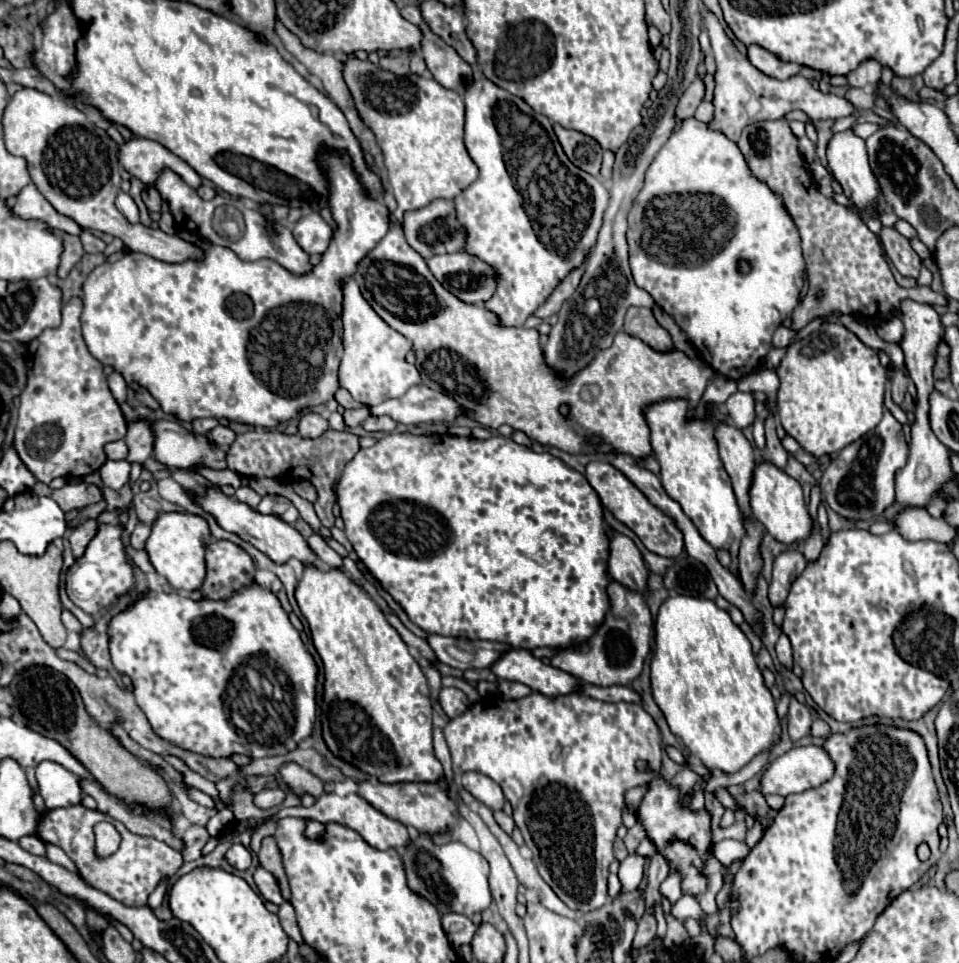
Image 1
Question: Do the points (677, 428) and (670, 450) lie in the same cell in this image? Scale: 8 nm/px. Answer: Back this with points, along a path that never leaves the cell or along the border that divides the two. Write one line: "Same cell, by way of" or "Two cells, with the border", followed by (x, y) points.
Same cell, by way of (677, 446)

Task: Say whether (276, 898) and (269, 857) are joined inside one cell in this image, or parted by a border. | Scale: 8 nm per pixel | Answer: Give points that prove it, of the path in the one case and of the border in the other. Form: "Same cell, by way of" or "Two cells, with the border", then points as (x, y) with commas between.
Two cells, with the border (260, 865), (265, 870), (268, 870), (269, 872), (271, 872), (271, 874), (273, 874), (275, 880), (279, 883), (281, 896), (283, 896), (284, 901)

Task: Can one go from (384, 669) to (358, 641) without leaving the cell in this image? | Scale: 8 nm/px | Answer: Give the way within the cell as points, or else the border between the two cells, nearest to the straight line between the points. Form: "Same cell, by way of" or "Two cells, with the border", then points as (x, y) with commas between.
Same cell, by way of (371, 656)

